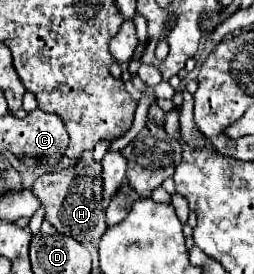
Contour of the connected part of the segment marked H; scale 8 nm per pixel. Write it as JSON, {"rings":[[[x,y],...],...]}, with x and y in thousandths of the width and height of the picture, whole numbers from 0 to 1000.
{"rings":[[[358,551],[327,558],[311,595],[280,617],[177,631],[138,653],[130,690],[138,719],[154,719],[177,799],[248,858],[272,858],[303,872],[311,887],[358,887],[390,872],[421,821],[413,821],[413,755],[406,755],[406,712],[398,712],[398,595],[374,595],[358,573]]]}

